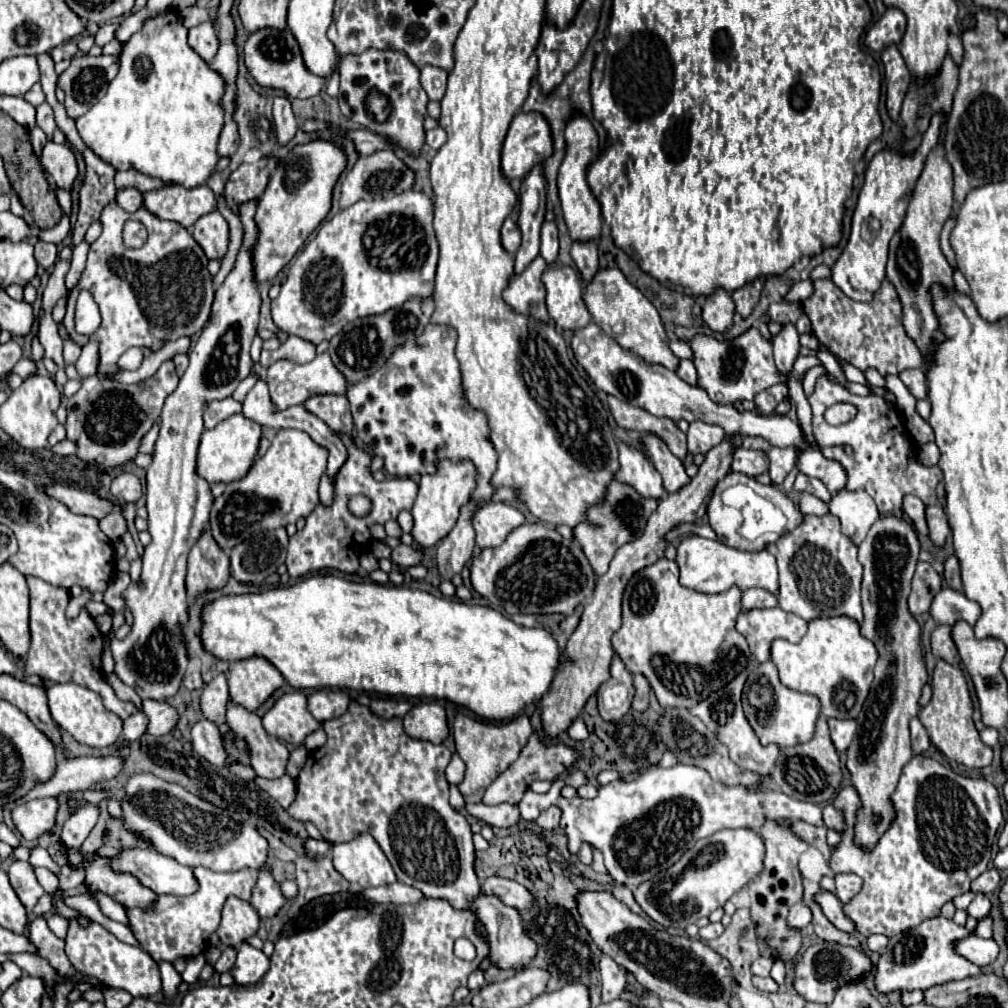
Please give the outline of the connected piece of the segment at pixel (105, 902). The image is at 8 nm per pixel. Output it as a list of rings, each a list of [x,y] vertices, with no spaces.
[[[95,894],[93,898],[97,900],[97,904],[99,904],[101,912],[103,912],[107,918],[111,918],[111,920],[115,920],[115,922],[121,922],[121,924],[125,924],[125,926],[129,926],[129,928],[131,928],[129,918],[127,918],[127,912],[125,912],[125,908],[123,908],[123,906],[119,906],[117,902],[109,900],[109,896]]]

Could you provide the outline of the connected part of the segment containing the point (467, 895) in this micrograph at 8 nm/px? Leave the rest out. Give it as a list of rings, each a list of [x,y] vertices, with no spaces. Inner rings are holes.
[[[355,700],[349,704],[345,716],[325,722],[325,732],[327,744],[317,752],[309,752],[309,760],[297,776],[297,798],[287,812],[295,820],[311,820],[321,836],[333,844],[351,840],[357,832],[369,832],[401,882],[419,888],[427,898],[445,898],[457,910],[469,908],[481,884],[475,874],[475,848],[469,822],[449,804],[445,768],[453,756],[451,750],[443,744],[421,742],[407,736],[401,718],[381,718]]]

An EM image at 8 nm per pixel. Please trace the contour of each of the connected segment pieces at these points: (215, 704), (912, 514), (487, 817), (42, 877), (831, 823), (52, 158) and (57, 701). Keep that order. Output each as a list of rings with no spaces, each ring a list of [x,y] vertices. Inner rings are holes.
[[[223,674],[215,676],[203,690],[201,690],[201,698],[199,698],[199,704],[201,704],[201,710],[205,714],[207,720],[211,720],[215,726],[219,726],[219,730],[227,736],[231,730],[227,726],[227,718],[225,718],[225,712],[227,712],[227,700],[229,700],[229,690],[227,690],[227,680]]]
[[[909,494],[909,496],[903,498],[903,512],[909,516],[909,520],[913,522],[915,530],[917,530],[919,534],[927,534],[927,524],[925,524],[925,504],[923,504],[917,496]]]
[[[467,804],[465,808],[479,822],[485,822],[485,824],[497,826],[497,828],[511,828],[521,820],[519,808],[515,804],[497,804],[497,806]]]
[[[35,868],[35,872],[37,872],[37,880],[39,880],[39,884],[45,888],[47,894],[51,894],[51,892],[55,892],[55,890],[59,888],[57,876],[55,876],[51,870],[47,870],[47,868]]]
[[[827,804],[823,808],[823,822],[825,822],[827,828],[835,828],[839,832],[843,832],[843,828],[845,828],[845,824],[841,822],[841,814],[831,804]]]
[[[47,142],[41,154],[41,166],[55,182],[57,188],[63,188],[69,192],[73,190],[79,168],[77,168],[77,158],[67,144]]]
[[[53,684],[47,688],[47,698],[49,698],[49,710],[53,720],[65,728],[77,742],[87,744],[87,746],[97,746],[97,748],[105,748],[111,746],[113,740],[119,738],[121,730],[123,730],[123,720],[109,712],[103,706],[103,700],[97,692],[77,686],[77,684]]]

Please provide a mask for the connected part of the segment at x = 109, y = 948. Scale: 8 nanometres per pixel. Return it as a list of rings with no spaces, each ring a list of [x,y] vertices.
[[[77,916],[69,918],[65,952],[67,952],[69,962],[73,964],[73,968],[77,972],[81,972],[89,978],[95,978],[105,986],[123,988],[133,998],[141,998],[141,996],[147,998],[147,996],[161,992],[161,976],[159,976],[157,962],[147,952],[143,952],[141,948],[123,944],[107,928],[103,928],[97,922],[89,922],[87,926],[81,926]]]

